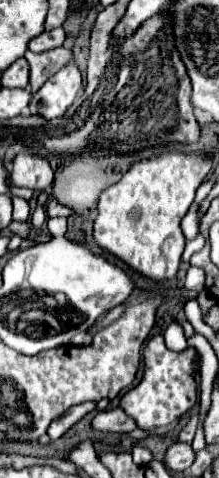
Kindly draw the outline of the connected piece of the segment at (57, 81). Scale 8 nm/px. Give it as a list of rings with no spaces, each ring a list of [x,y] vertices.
[[[72,62],[46,80],[46,84],[32,96],[30,112],[46,120],[60,118],[72,106],[78,92],[82,92],[82,78],[78,66]]]

